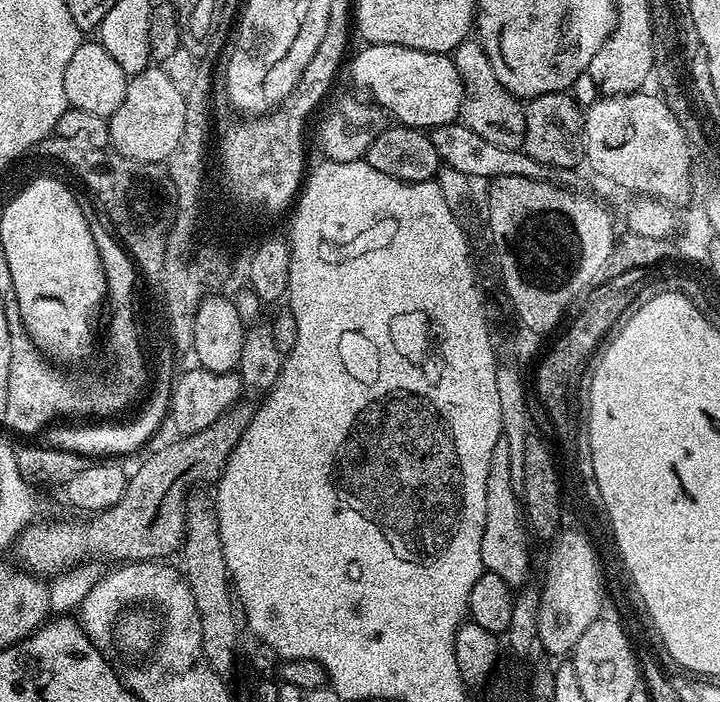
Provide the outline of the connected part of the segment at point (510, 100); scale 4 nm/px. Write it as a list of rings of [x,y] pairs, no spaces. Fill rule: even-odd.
[[[464,41],[452,53],[455,68],[463,79],[463,102],[460,107],[459,119],[476,134],[488,142],[503,148],[520,148],[525,136],[525,116],[523,103],[512,96],[498,82],[494,68],[490,65],[489,56],[479,41]]]

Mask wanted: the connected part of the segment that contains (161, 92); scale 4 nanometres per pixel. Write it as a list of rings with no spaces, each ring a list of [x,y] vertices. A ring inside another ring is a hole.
[[[149,66],[129,79],[126,98],[114,114],[107,117],[110,144],[115,155],[140,163],[158,163],[168,159],[174,146],[183,140],[186,102],[184,93],[164,73],[163,67]]]

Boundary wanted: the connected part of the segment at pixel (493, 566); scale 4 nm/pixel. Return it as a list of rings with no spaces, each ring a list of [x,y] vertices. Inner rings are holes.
[[[502,438],[494,446],[494,452],[490,458],[490,472],[486,478],[486,526],[482,530],[482,562],[485,572],[498,574],[498,578],[502,578],[502,582],[506,582],[512,589],[516,590],[527,585],[530,577],[528,577],[528,544],[524,541],[526,524],[522,519],[522,500],[511,486],[510,478],[510,454],[508,453],[507,442]]]

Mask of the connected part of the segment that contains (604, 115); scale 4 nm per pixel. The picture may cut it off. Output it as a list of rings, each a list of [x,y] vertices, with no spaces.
[[[644,91],[621,96],[601,95],[583,113],[583,159],[595,175],[610,178],[617,189],[636,191],[669,206],[684,206],[692,192],[694,178],[688,173],[688,157],[670,106],[661,99],[650,98]]]

